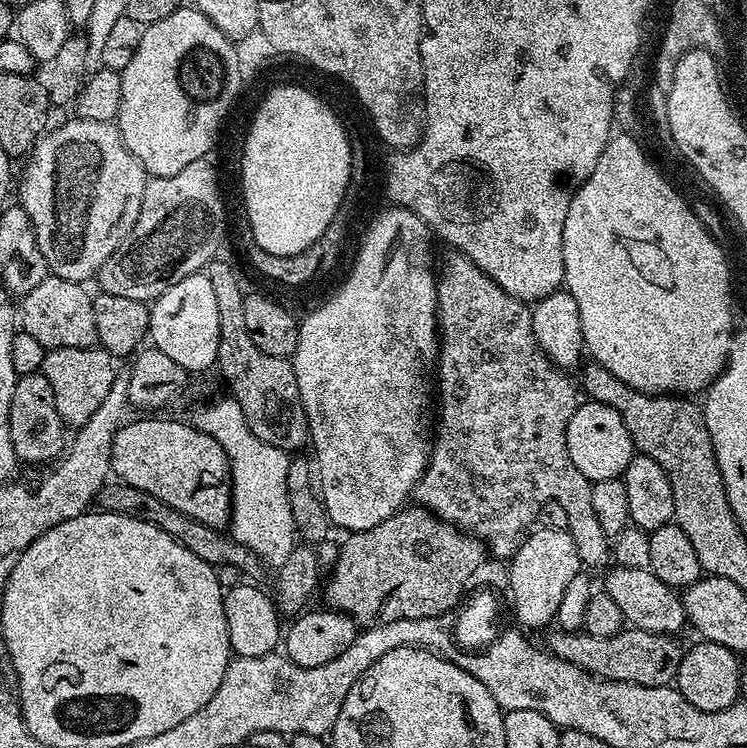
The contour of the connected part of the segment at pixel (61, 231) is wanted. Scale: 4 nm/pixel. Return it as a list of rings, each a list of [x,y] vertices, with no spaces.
[[[71,119],[57,132],[49,131],[36,141],[26,160],[24,177],[18,180],[18,204],[30,218],[38,250],[42,250],[42,258],[46,258],[49,273],[58,278],[88,282],[99,273],[100,267],[134,226],[150,177],[122,142],[115,123]]]

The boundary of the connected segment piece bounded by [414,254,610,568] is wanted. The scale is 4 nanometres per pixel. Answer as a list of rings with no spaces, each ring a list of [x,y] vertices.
[[[459,254],[451,255],[445,258],[444,269],[442,267],[439,269],[436,281],[436,293],[438,294],[436,315],[438,317],[438,339],[440,341],[438,353],[440,429],[437,432],[435,429],[434,443],[430,448],[428,465],[422,474],[422,478],[416,484],[415,503],[419,507],[427,508],[440,520],[445,520],[448,524],[453,524],[455,528],[461,528],[464,532],[475,536],[491,555],[493,552],[496,556],[510,558],[516,553],[516,549],[519,548],[521,540],[524,539],[529,529],[537,523],[542,506],[553,500],[562,506],[562,510],[566,510],[566,522],[568,523],[566,531],[574,538],[574,546],[578,550],[581,565],[588,567],[589,564],[592,568],[600,568],[607,560],[610,560],[610,538],[602,530],[602,526],[598,526],[594,506],[590,503],[590,490],[593,481],[586,479],[582,470],[578,470],[578,466],[574,466],[574,462],[570,462],[570,450],[566,450],[566,426],[570,422],[578,403],[576,388],[572,385],[571,378],[568,377],[571,375],[567,371],[557,368],[548,359],[548,355],[538,346],[538,342],[534,338],[531,307],[525,301],[506,294],[506,290],[502,290],[502,286],[498,286],[498,282],[491,280],[485,272],[478,270],[478,266],[474,266],[474,262],[470,262],[470,258]]]

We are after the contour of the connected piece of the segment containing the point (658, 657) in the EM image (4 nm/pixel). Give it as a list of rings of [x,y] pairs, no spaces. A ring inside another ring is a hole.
[[[631,626],[625,627],[624,631],[610,638],[594,638],[587,634],[561,630],[554,632],[548,640],[549,645],[547,644],[552,655],[602,680],[617,680],[662,688],[675,681],[680,659],[685,654],[685,649],[680,648],[675,635],[650,633]]]

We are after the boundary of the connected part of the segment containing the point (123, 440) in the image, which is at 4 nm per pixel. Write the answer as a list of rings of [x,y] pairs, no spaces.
[[[131,420],[124,422],[113,438],[112,472],[115,479],[146,494],[154,494],[158,502],[166,502],[166,506],[174,506],[174,510],[206,526],[227,529],[232,519],[232,467],[226,458],[226,450],[222,450],[222,446],[218,446],[210,434],[198,430],[191,422]]]

